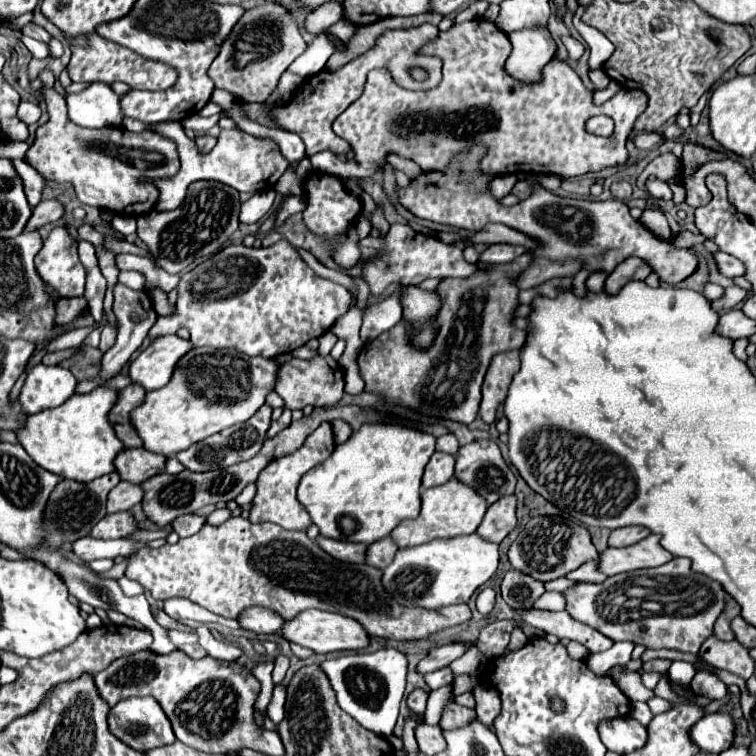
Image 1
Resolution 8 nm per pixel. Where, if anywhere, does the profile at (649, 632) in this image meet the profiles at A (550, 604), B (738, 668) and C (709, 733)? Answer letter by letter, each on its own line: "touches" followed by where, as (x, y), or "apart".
A: touches (565, 600)
B: touches (702, 644)
C: apart

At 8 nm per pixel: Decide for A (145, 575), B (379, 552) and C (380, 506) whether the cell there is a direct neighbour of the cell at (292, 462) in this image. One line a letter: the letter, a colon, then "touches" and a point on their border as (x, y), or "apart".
A: touches (276, 524)
B: apart
C: touches (300, 481)

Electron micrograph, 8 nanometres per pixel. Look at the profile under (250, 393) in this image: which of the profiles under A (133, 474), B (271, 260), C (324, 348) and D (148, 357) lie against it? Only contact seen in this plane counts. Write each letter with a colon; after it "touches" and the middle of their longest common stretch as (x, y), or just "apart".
A: touches (153, 452)
B: touches (235, 349)
C: apart
D: touches (171, 373)

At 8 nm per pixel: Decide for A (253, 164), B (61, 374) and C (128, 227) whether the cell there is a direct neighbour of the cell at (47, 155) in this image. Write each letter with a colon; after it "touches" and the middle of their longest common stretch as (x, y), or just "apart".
A: touches (177, 153)
B: apart
C: touches (125, 214)

